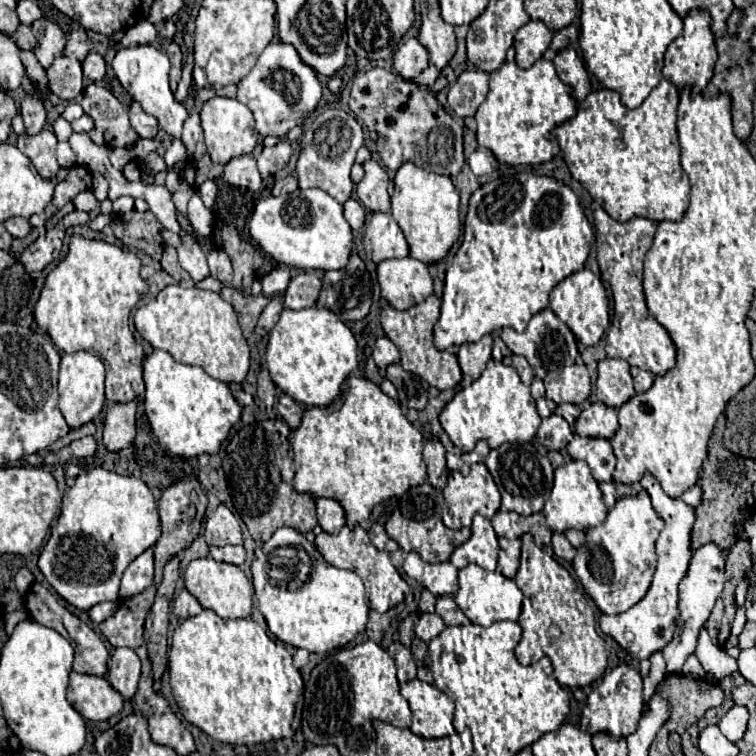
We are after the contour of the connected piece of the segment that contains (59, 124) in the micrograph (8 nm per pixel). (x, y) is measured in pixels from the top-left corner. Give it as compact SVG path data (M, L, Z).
M59 116L53 123L53 131L58 141L67 141L73 133L71 124L67 122L62 116Z

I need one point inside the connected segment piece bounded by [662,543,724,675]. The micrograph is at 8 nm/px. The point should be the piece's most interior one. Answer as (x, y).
(700, 588)

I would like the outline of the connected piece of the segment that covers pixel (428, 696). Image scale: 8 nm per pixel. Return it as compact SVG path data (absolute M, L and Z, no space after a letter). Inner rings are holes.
M420 679L402 685L402 697L410 703L412 725L410 731L418 737L446 737L456 733L452 725L452 699L430 683Z

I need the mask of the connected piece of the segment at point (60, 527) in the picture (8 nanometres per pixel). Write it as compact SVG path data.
M96 467L84 475L78 475L74 485L64 493L60 517L52 527L46 547L40 553L38 567L60 597L64 597L70 605L86 611L102 601L118 599L124 569L136 559L136 555L144 553L148 547L154 547L160 535L162 527L158 505L150 487L134 475L118 475L114 471Z

